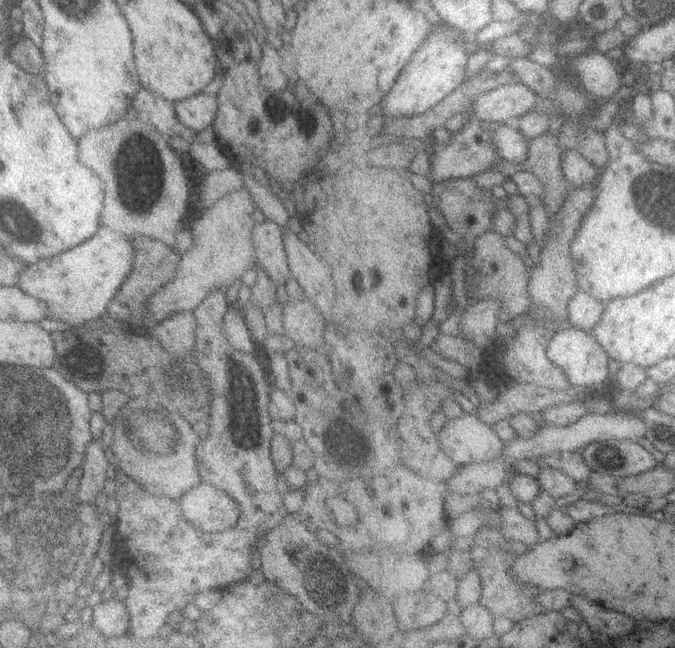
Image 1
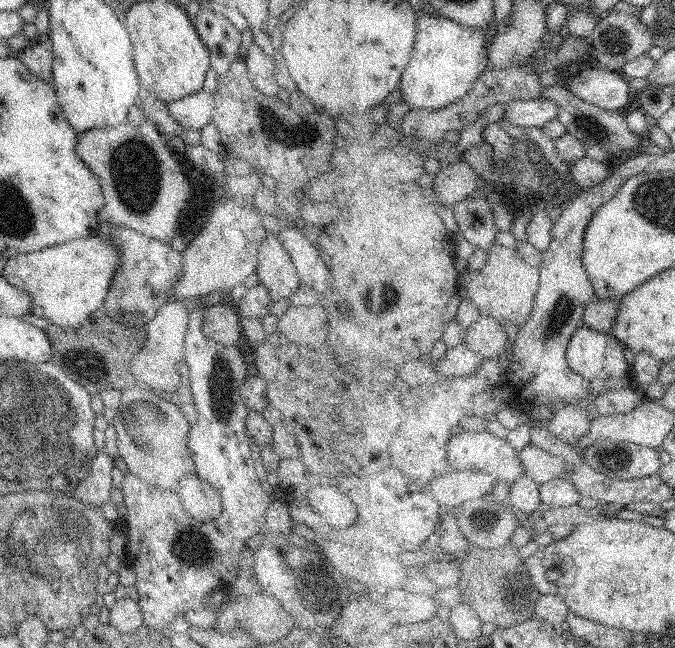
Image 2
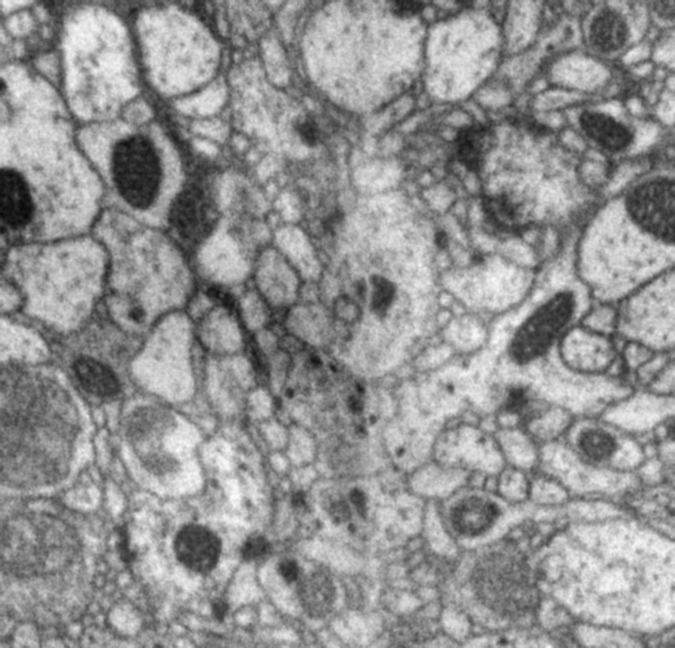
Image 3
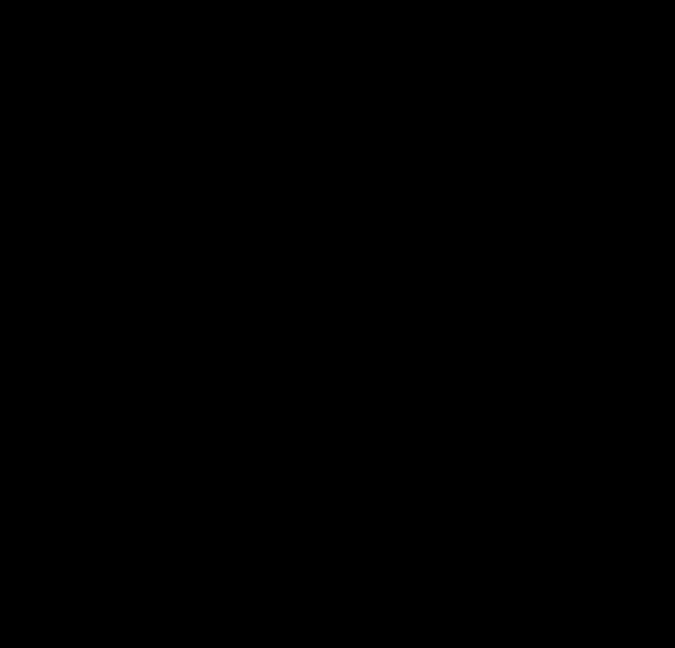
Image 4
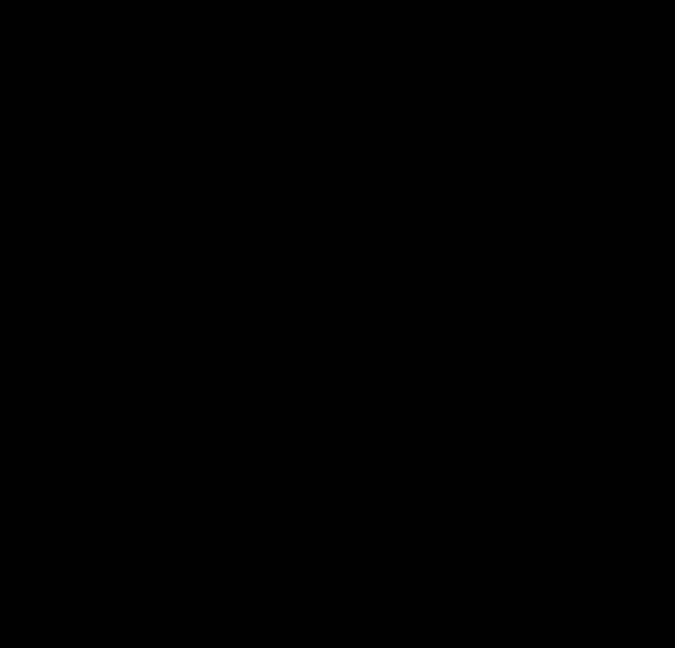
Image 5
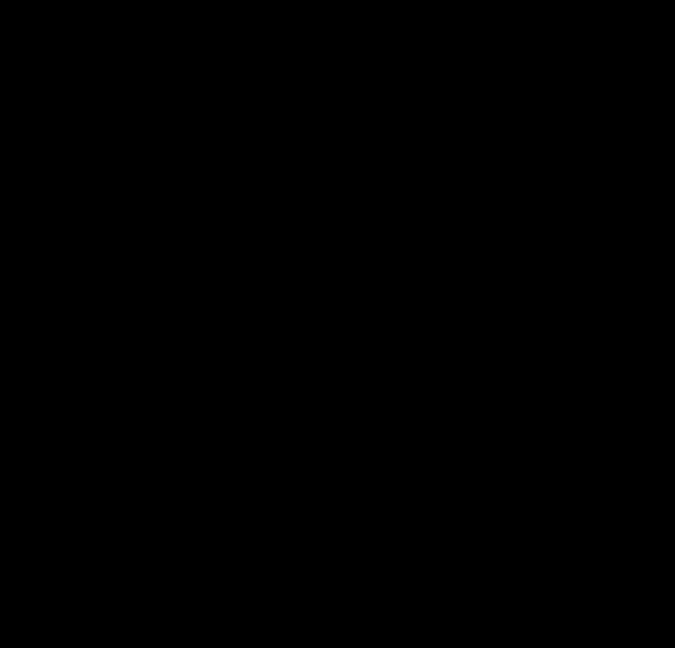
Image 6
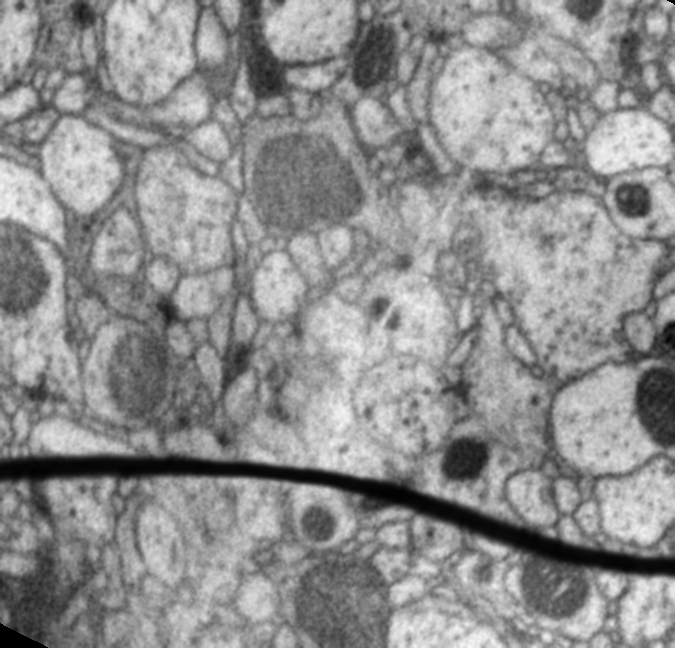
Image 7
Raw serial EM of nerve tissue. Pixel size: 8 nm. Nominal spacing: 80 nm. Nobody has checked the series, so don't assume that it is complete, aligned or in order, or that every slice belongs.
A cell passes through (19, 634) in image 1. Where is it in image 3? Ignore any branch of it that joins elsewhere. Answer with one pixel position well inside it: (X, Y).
(25, 640)

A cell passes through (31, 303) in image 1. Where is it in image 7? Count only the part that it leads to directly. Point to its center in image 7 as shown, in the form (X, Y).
(19, 102)

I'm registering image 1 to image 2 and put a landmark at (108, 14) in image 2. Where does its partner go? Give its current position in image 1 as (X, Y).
(107, 14)

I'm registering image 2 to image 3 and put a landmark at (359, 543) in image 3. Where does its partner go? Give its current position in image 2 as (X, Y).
(362, 545)

